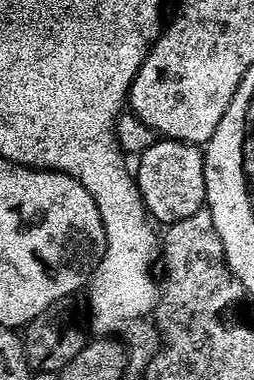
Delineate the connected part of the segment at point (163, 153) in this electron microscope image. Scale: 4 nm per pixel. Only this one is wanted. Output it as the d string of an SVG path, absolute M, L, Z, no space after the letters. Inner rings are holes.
M155 139L148 150L137 157L136 183L142 195L142 205L159 225L169 226L196 214L206 203L206 157L197 144L185 144L179 140Z

